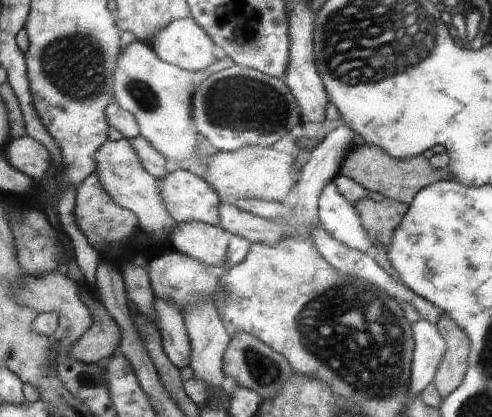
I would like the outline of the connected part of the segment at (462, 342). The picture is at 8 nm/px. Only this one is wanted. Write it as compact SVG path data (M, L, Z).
M441 313L434 324L445 339L444 355L433 379L440 397L444 399L462 383L468 367L471 343L463 327L446 313Z

